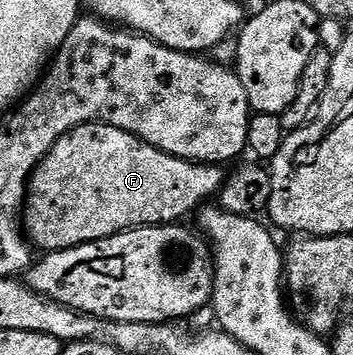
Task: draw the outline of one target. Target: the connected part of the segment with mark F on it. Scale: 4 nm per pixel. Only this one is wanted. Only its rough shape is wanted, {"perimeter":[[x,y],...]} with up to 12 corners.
{"perimeter":[[81,123],[38,162],[24,234],[49,253],[174,225],[227,172]]}

